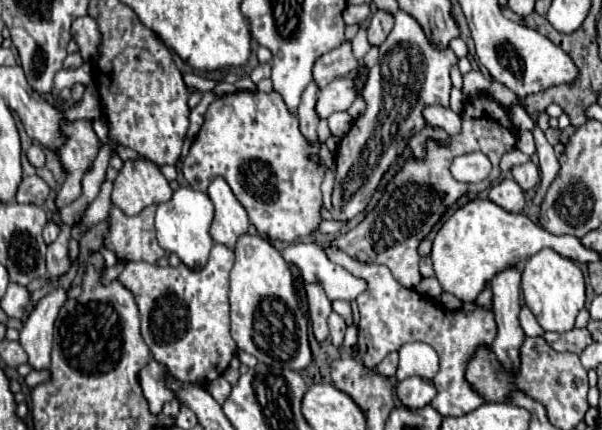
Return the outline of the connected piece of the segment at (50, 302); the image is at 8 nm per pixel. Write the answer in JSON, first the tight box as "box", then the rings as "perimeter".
{"box":[21,289,67,371],"perimeter":[[[63,289],[51,291],[47,297],[39,301],[33,309],[25,327],[21,329],[21,347],[29,355],[31,369],[45,371],[51,365],[51,341],[53,341],[53,323],[57,319],[57,311],[67,301]]]}

